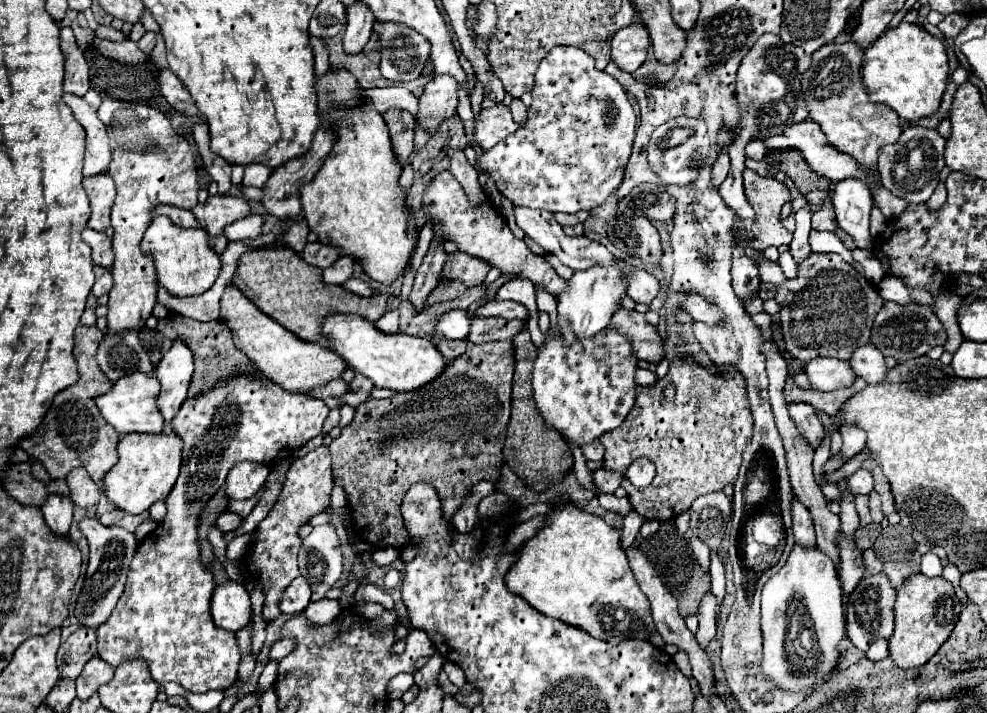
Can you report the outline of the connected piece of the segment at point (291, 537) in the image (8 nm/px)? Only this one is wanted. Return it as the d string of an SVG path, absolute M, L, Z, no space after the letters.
M317 447L315 451L307 453L303 459L297 459L289 473L287 481L283 485L283 491L279 495L279 501L273 505L269 515L259 523L255 531L255 541L247 549L247 557L243 561L243 567L247 569L245 575L247 579L253 577L257 579L263 589L265 589L265 607L263 607L263 617L267 621L273 621L275 617L281 615L279 611L279 599L285 591L285 587L299 577L299 567L297 567L297 553L301 539L297 535L299 527L305 525L313 515L321 513L331 499L331 489L333 489L333 475L331 475L331 455L327 447Z

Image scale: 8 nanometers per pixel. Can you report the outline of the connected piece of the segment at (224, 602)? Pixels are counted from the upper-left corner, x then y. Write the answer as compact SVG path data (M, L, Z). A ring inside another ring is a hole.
M227 581L225 585L217 585L213 599L211 599L211 615L213 615L215 625L221 629L241 631L243 627L247 627L251 621L251 601L249 601L249 593L245 591L245 587L233 581Z

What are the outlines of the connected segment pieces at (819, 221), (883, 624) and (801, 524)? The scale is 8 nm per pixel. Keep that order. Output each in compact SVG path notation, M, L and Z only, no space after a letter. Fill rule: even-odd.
M831 203L823 205L817 213L813 213L813 229L815 231L831 231L837 235L837 225L835 225L835 209Z
M885 573L865 577L857 585L855 593L851 593L851 597L847 601L847 637L851 639L851 643L857 649L867 651L869 645L873 641L877 641L879 637L889 639L893 635L893 623L895 623L893 605L895 605L895 597L897 597L897 591L891 587L891 583L889 583Z
M793 497L793 501L791 501L791 515L793 515L795 543L799 543L799 545L815 545L813 517L811 517L809 509L797 497Z

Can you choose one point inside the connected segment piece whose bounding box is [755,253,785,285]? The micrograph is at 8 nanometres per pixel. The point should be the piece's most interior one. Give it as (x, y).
(770, 272)

